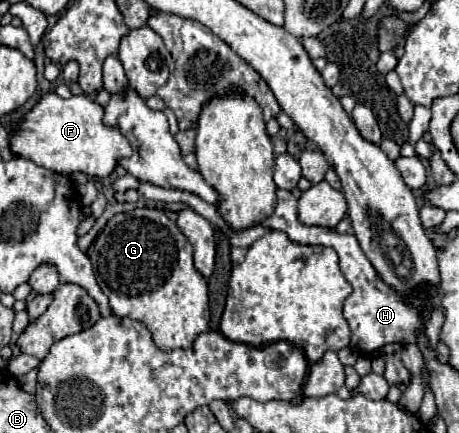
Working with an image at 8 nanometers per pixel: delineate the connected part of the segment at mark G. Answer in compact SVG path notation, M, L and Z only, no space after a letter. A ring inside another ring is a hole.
M133 209L127 213L117 213L109 219L105 229L95 239L89 257L95 267L95 277L101 291L109 297L113 315L129 317L145 323L151 331L155 345L161 351L187 349L193 345L195 337L209 329L209 291L207 281L193 265L193 247L189 239L179 231L175 221L171 221L159 209Z

